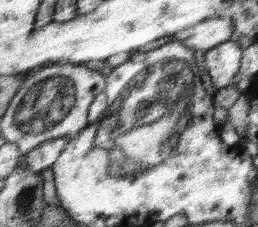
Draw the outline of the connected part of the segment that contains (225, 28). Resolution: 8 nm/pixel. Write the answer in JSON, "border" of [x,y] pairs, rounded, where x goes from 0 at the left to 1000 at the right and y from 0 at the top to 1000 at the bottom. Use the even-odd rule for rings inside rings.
{"border":[[[814,84],[671,154],[671,172],[663,159],[659,181],[702,176],[756,225],[806,229],[814,216],[895,176],[911,132],[915,93],[907,84]]]}

